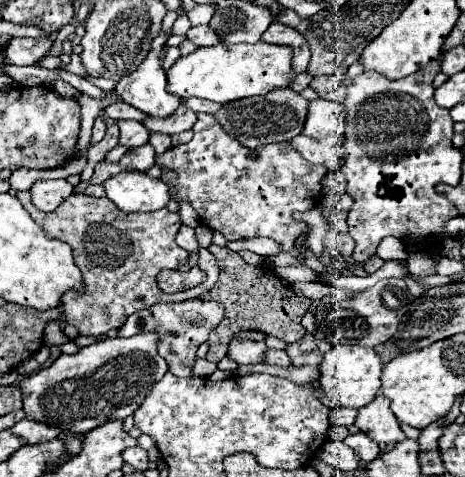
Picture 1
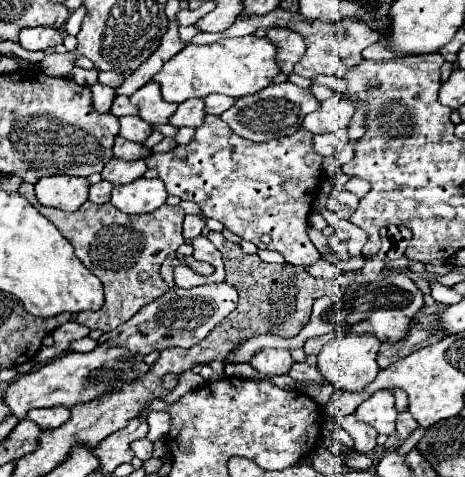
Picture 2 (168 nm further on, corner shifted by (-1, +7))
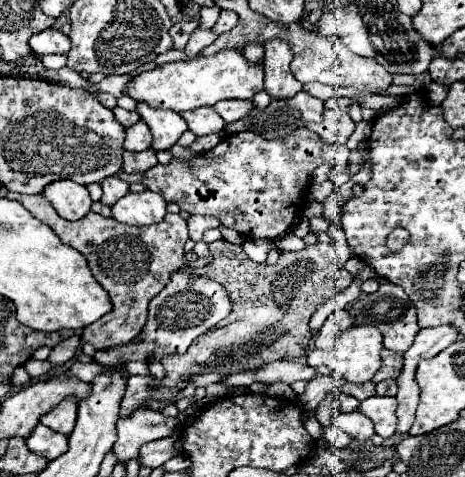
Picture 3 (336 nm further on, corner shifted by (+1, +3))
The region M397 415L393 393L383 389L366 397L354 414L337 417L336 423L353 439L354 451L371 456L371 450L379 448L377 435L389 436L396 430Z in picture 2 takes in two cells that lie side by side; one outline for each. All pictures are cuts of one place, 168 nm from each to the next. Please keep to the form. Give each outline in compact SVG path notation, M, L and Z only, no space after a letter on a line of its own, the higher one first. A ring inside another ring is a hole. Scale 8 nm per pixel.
M390 389L377 390L372 396L365 398L354 415L357 420L373 426L378 434L389 436L396 430L398 415L393 393Z
M354 414L337 417L336 423L339 427L344 428L354 441L354 451L370 455L373 454L373 448L377 450L378 444L376 438L378 433L373 426L357 420Z

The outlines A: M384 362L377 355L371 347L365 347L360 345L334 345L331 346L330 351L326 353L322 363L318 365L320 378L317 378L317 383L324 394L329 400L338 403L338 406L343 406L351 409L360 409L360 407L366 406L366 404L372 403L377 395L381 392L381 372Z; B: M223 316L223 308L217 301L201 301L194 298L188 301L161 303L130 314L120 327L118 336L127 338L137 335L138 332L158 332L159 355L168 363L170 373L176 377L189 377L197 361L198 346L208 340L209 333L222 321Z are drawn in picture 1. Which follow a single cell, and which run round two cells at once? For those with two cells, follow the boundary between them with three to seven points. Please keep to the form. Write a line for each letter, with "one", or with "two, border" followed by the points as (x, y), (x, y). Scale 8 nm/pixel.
A: one
B: one

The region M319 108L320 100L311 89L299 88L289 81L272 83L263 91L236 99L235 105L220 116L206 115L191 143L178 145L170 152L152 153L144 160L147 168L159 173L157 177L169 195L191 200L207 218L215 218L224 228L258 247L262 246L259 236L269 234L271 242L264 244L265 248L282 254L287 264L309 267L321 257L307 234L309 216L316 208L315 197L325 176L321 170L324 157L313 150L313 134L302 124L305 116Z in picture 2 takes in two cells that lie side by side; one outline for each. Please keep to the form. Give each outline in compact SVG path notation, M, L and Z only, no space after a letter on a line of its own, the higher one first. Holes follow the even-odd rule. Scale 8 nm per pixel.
M291 82L271 84L263 91L236 99L235 105L219 116L242 138L255 142L268 142L272 139L291 136L302 127L305 116L320 108L320 100L309 88L299 88Z
M209 114L202 126L196 129L191 143L178 145L170 152L152 153L144 160L147 168L155 169L159 173L157 177L163 181L169 195L181 198L180 200L191 200L207 218L215 218L223 223L224 228L258 247L262 246L259 236L269 234L271 242L264 244L265 248L282 254L287 264L309 267L321 257L307 234L310 213L316 208L318 187L325 178L321 170L323 159L323 156L313 150L313 134L304 127L291 136L260 143L242 138L219 116Z

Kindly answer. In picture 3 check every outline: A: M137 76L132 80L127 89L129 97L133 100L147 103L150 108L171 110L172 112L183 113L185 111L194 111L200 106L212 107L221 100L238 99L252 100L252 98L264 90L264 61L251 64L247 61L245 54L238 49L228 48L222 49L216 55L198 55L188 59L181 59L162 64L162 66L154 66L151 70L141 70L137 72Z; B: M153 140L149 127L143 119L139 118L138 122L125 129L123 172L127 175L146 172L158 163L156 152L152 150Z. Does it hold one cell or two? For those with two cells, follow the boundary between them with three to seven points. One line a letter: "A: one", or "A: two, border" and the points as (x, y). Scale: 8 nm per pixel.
A: one
B: two, border (151, 148), (148, 147), (136, 152), (124, 151)

